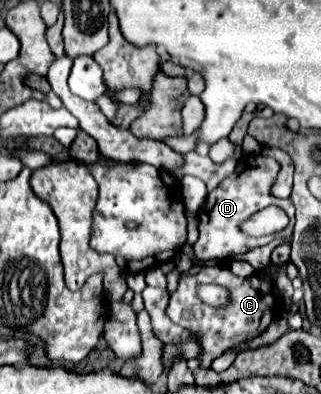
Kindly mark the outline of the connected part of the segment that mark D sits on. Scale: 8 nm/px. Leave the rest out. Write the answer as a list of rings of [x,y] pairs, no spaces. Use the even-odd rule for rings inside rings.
[[[244,154],[236,172],[226,176],[220,186],[208,194],[204,206],[198,210],[198,222],[200,222],[200,238],[198,242],[194,244],[194,252],[196,256],[206,262],[206,260],[226,260],[234,254],[246,254],[248,250],[256,248],[256,246],[264,246],[268,244],[274,236],[262,236],[262,238],[252,238],[248,234],[244,234],[240,230],[240,226],[252,216],[252,212],[258,212],[266,206],[278,206],[282,208],[288,216],[290,216],[290,224],[284,232],[280,232],[280,236],[290,236],[292,234],[292,228],[294,228],[294,204],[292,200],[282,200],[282,198],[276,198],[272,194],[272,186],[278,178],[278,172],[280,172],[280,164],[274,160],[274,158],[268,158],[268,156],[262,156],[262,154]]]

